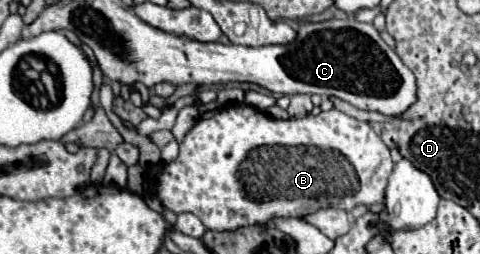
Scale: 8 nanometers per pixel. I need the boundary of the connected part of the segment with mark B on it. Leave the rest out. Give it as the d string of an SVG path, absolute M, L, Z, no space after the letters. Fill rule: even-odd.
M245 103L241 105L229 105L229 107L221 107L219 113L211 119L199 119L195 123L195 127L185 135L183 143L181 143L181 149L179 149L179 157L171 163L157 163L149 169L149 177L153 177L151 185L155 187L155 195L159 197L161 205L171 209L175 215L179 213L193 213L197 215L203 225L209 229L209 231L237 231L241 227L251 227L251 225L269 225L273 219L281 217L281 219L289 219L289 217L305 217L305 215L311 215L311 213L317 213L319 209L325 209L325 207L337 207L337 209L345 209L345 211L351 211L355 205L375 205L375 203L381 203L383 201L383 195L385 195L385 185L387 185L387 177L389 173L393 171L393 161L391 161L391 155L389 155L389 149L387 145L381 141L381 137L369 127L369 123L361 123L337 109L331 109L331 111L323 111L321 115L309 114L305 117L287 119L287 121L281 121L281 119L271 119L269 115L265 115L263 111L257 111Z

